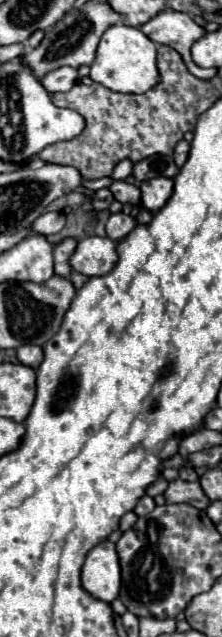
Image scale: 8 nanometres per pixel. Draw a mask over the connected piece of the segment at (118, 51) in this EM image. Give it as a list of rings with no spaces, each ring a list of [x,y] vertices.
[[[125,24],[111,26],[97,48],[97,56],[91,64],[89,78],[93,82],[103,84],[113,92],[123,94],[143,94],[159,84],[159,70],[157,70],[157,44],[151,42],[139,28],[131,28]]]

